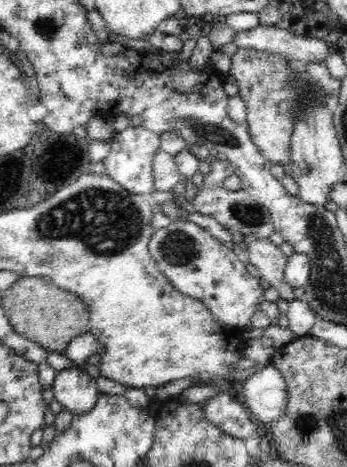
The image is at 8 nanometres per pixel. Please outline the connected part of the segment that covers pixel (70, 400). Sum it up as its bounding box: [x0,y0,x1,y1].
[52,366,100,416]

